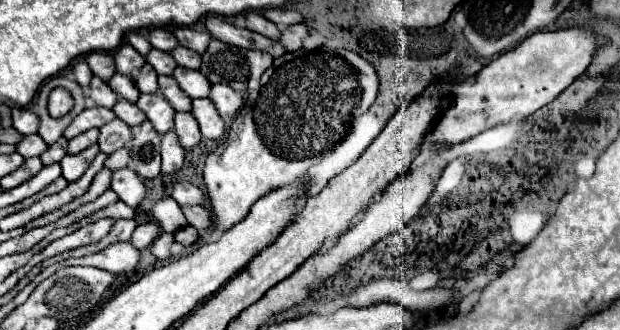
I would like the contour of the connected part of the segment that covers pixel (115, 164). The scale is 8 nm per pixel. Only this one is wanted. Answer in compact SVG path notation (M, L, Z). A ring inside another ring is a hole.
M122 148L122 150L118 150L118 152L114 152L114 154L108 156L106 168L110 168L110 170L126 168L128 166L128 160L130 160L130 152L128 152L128 148Z

